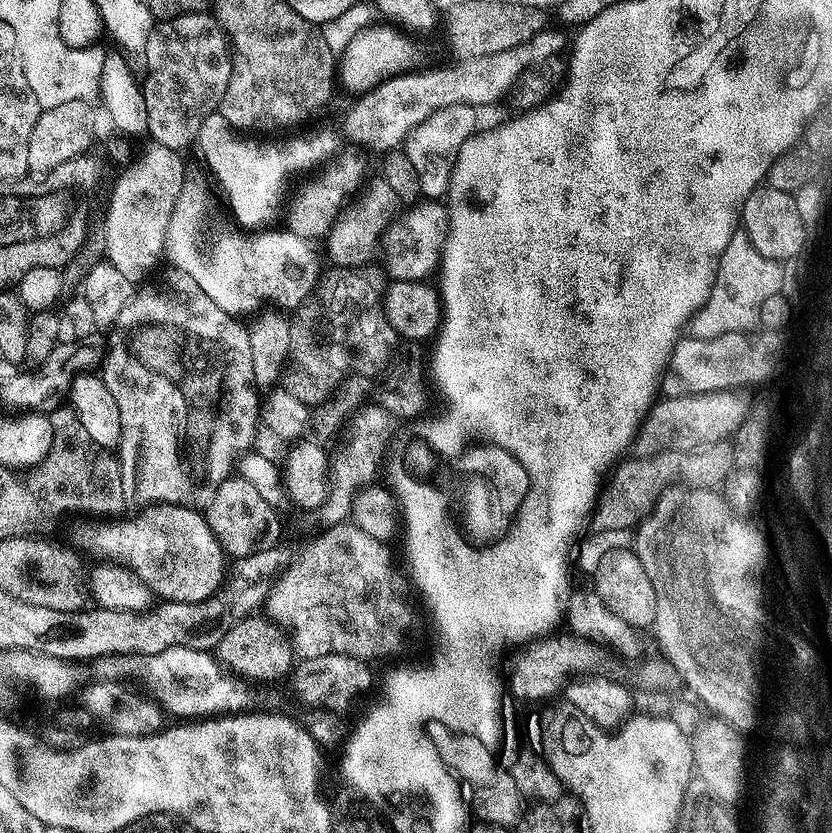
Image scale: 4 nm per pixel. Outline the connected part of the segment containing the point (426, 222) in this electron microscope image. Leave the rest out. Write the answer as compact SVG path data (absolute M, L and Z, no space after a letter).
M420 198L389 224L378 243L378 260L392 280L423 280L435 273L443 251L444 239L448 232L447 209L436 198Z

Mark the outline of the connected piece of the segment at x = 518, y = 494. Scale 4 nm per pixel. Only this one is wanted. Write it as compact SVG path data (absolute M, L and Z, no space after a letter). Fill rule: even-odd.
M506 457L500 470L490 470L490 473L492 484L488 484L488 474L476 474L476 480L460 480L460 486L450 486L450 492L444 492L443 506L448 502L448 506L452 506L456 512L456 528L460 528L460 524L468 524L468 528L472 528L472 536L476 536L476 544L480 544L480 548L468 548L468 555L471 552L484 552L490 556L494 554L496 547L513 537L512 527L520 520L520 511L525 510L520 508L520 500L524 500L528 491L520 488L520 484L528 484L528 476L524 476L520 464ZM496 476L504 476L504 480L496 480ZM496 484L500 484L500 492L496 492Z

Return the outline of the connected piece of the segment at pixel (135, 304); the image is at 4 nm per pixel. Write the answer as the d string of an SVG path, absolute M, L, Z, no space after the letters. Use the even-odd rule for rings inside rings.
M173 271L172 276L165 280L156 280L145 283L133 291L130 302L122 306L111 333L112 345L106 348L106 355L102 361L102 379L106 390L110 390L114 398L114 406L118 406L118 422L120 423L120 442L118 445L118 461L120 471L124 474L129 472L148 472L148 499L149 505L172 504L175 507L194 508L197 510L207 509L210 498L222 486L222 482L229 479L232 466L240 460L245 453L253 447L253 436L258 431L258 387L255 384L254 369L251 366L251 342L250 334L247 333L241 322L235 315L219 309L202 292L200 285L190 278L190 274Z

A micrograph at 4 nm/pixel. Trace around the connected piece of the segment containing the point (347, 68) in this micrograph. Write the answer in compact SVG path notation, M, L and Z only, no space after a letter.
M376 22L369 24L364 28L360 28L359 31L353 33L348 40L348 43L343 45L341 53L339 53L337 59L337 83L353 96L361 96L371 91L380 83L387 79L397 75L411 71L419 58L420 54L415 44L402 32L399 27L395 25L380 22L384 24L376 24Z

